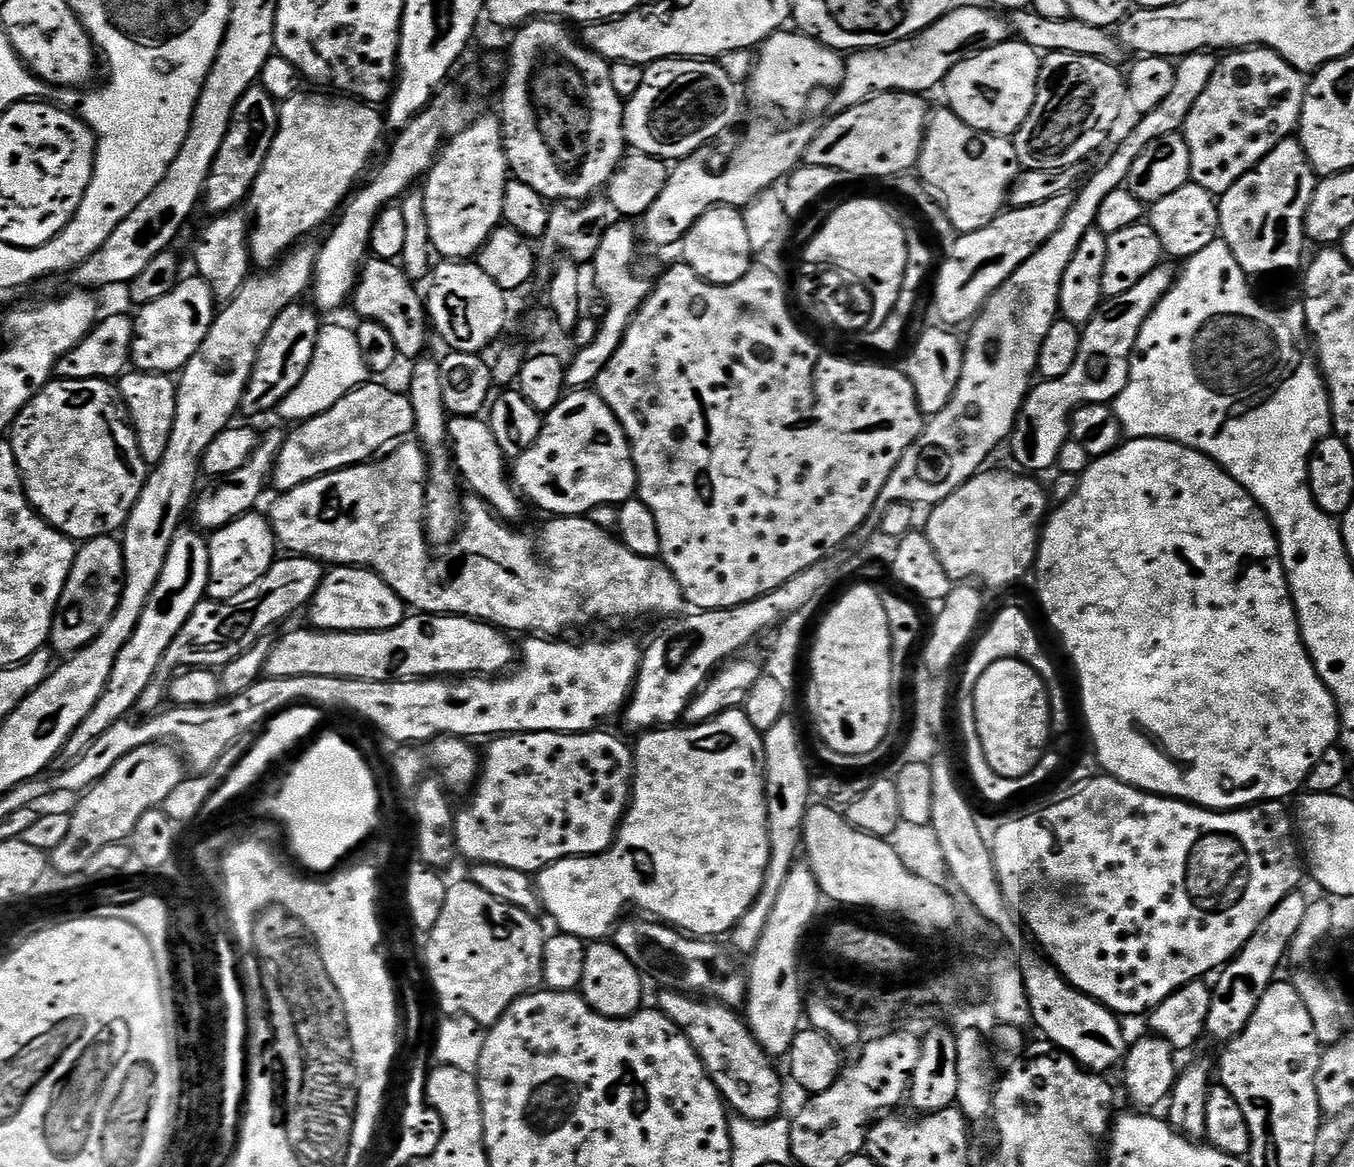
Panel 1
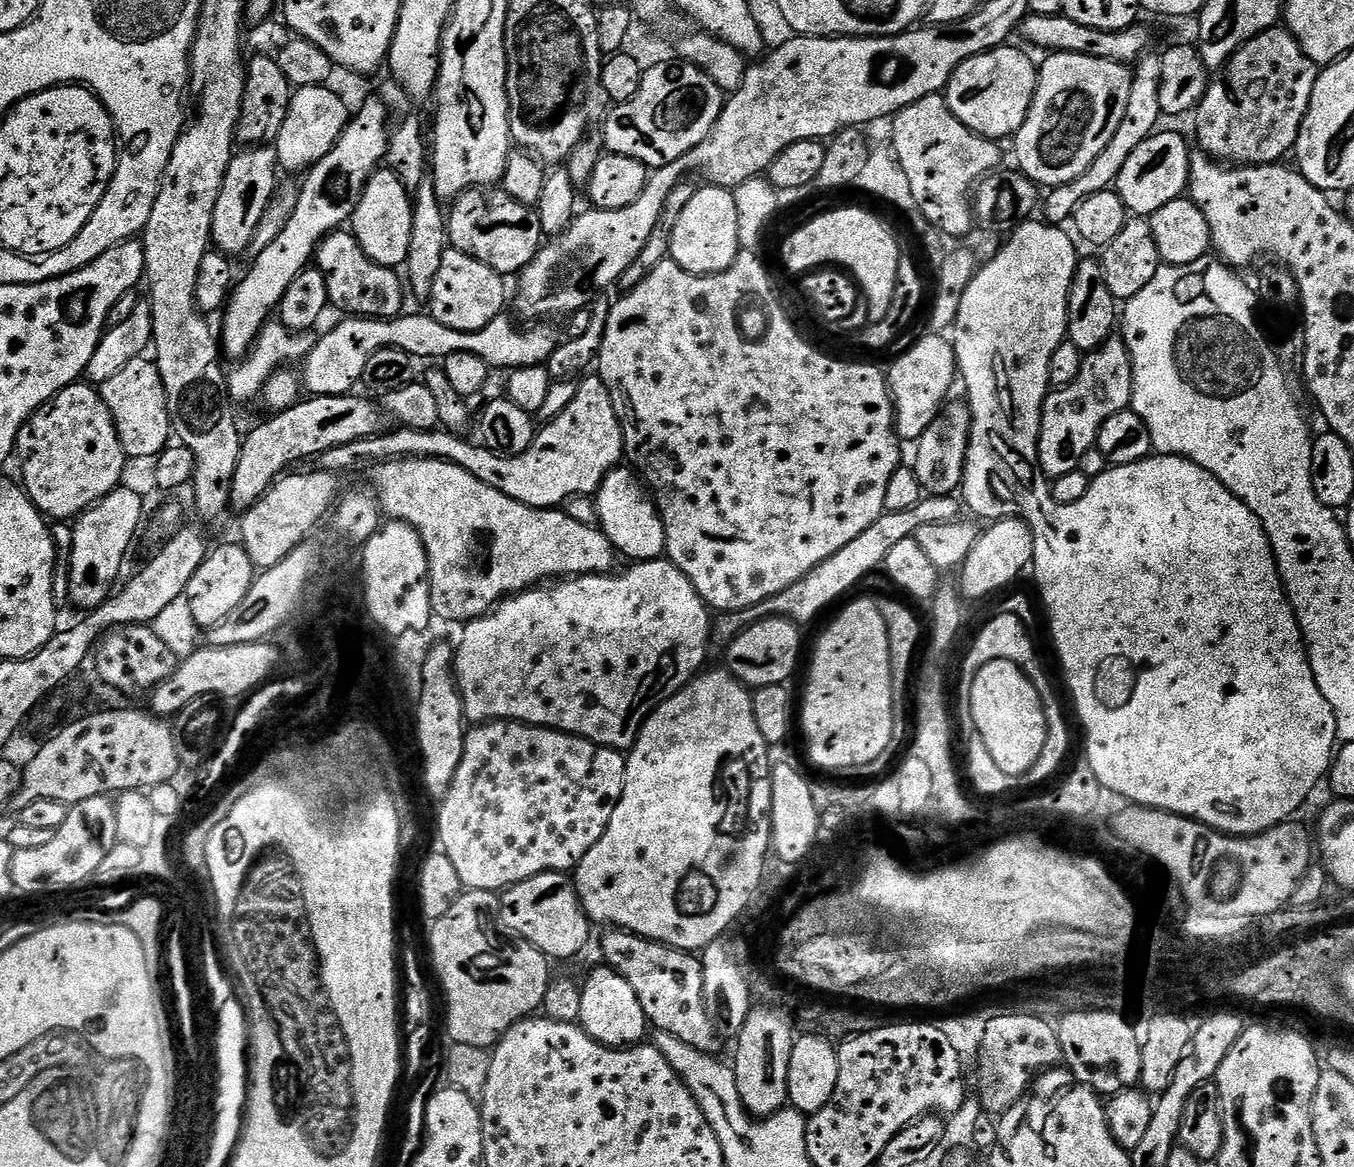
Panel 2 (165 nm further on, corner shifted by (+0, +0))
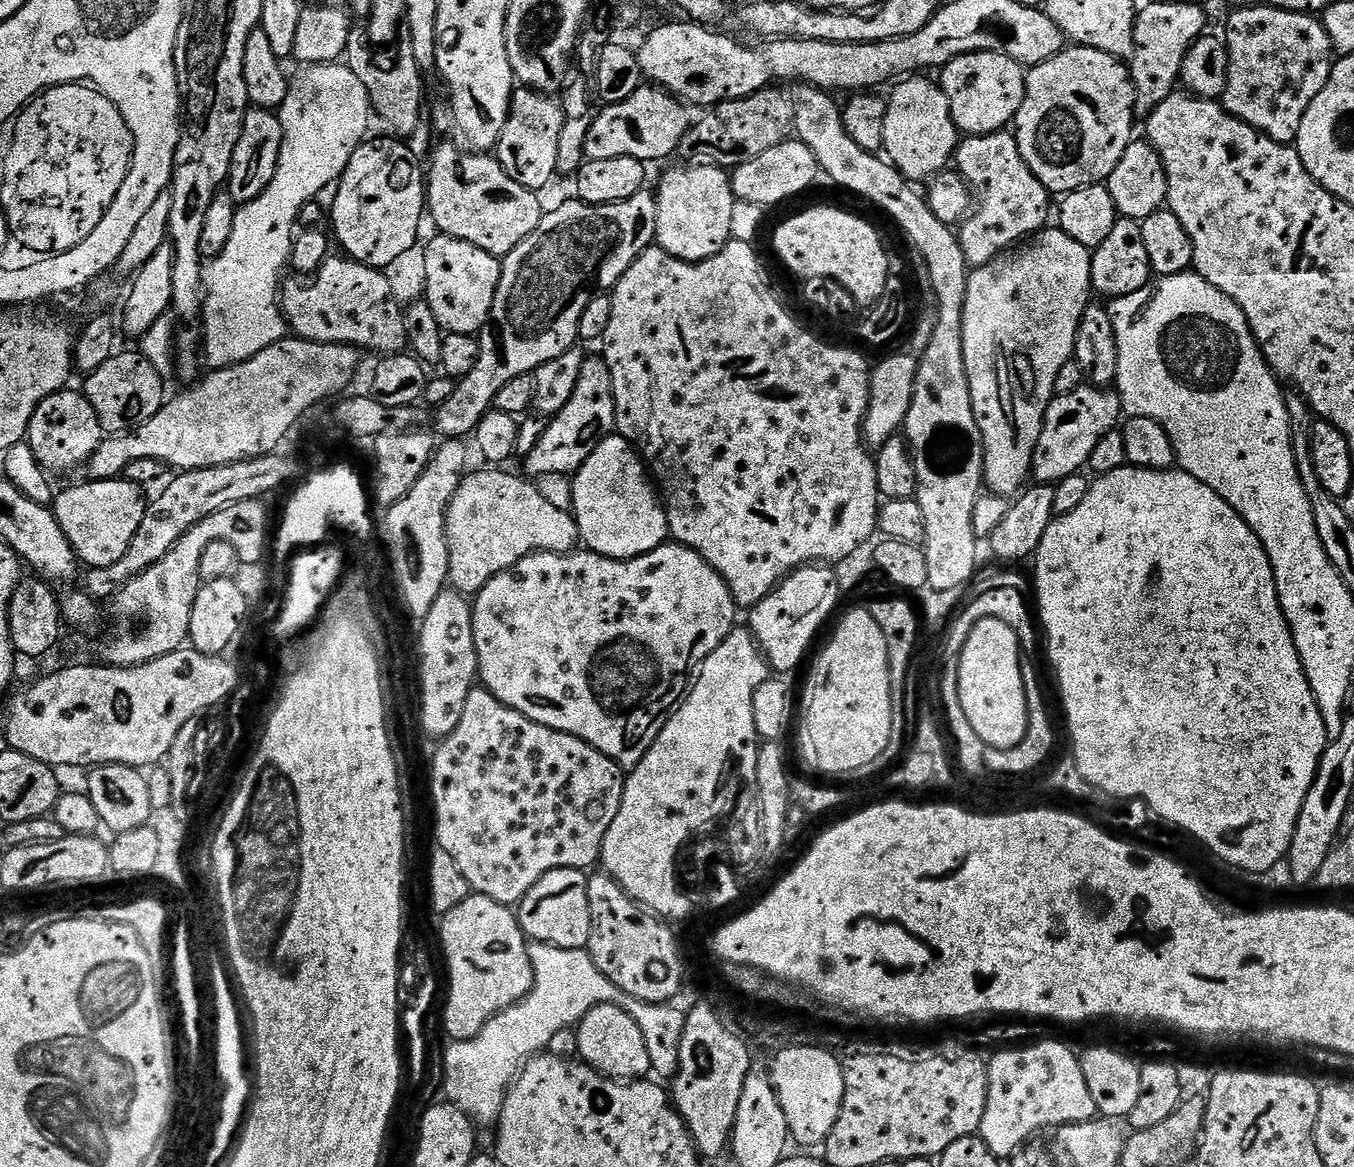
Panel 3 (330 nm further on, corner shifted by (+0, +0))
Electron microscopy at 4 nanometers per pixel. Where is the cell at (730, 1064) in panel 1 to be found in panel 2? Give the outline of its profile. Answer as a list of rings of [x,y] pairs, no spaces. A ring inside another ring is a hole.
[[[608,930],[601,942],[604,951],[603,963],[613,968],[638,994],[642,1010],[649,1025],[656,1032],[674,1034],[682,1042],[713,1054],[719,1053],[721,1033],[716,1022],[704,1006],[704,965],[693,953],[681,952],[666,944],[657,944],[645,936],[634,936],[623,930]]]

